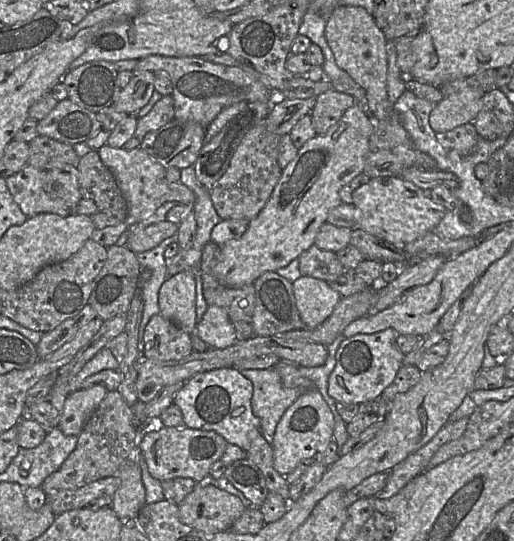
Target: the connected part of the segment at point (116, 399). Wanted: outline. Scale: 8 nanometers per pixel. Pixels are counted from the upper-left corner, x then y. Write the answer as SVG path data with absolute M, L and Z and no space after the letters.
M108 391L77 436L76 448L61 467L44 480L42 490L49 495L60 490L78 489L94 481L117 476L120 467L130 459L132 450L138 445L137 429L132 424L134 414L131 407L119 391Z

